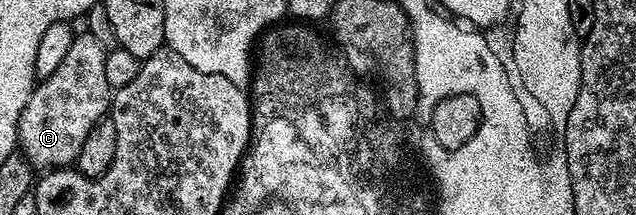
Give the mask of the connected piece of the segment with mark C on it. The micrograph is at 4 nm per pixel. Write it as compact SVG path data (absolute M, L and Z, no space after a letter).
M77 34L58 69L33 86L16 134L19 150L33 168L71 168L82 153L82 141L86 141L90 129L109 114L114 88L106 81L107 56L106 48L98 45L92 35Z

